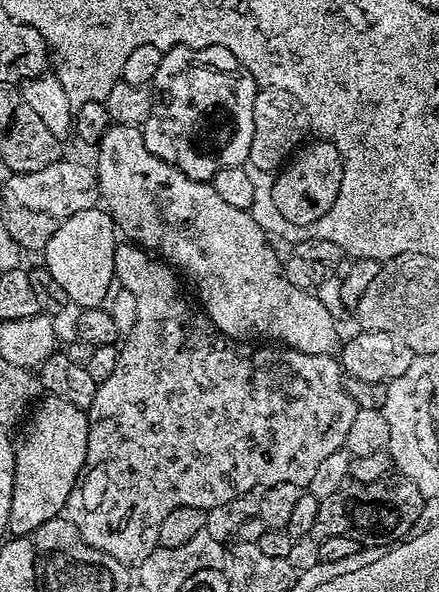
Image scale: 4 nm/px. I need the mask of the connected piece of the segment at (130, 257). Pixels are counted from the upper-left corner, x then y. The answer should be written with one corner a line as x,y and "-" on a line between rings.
117,243
114,250
114,270
119,287
134,294
138,305
138,322
134,322
134,326
126,333
124,348
122,344
119,349
118,366
114,366
114,374
110,374
106,382
98,385
94,402
86,410
88,414
86,462
80,479
76,481
68,499
66,519
75,526
78,534
82,534
84,541
94,550
102,550
110,554
110,558
118,558
118,562
122,562
125,566
138,566
158,547
158,526
162,526
162,518
166,518
170,510
178,510
178,506
194,506
207,510
214,506
222,506
222,502
230,502
230,498
238,498
238,494
246,494
255,488
265,489
272,484
282,482
307,486
310,478
314,478
318,465
329,454
344,448
346,434
354,422
357,406
354,398
343,389
343,380
346,376
335,355
306,354
287,346
255,348
252,345
255,343
241,342
233,340
231,336
223,336
203,311
195,307
192,309
188,305
187,298
180,293
181,277
163,260
149,254
139,244

